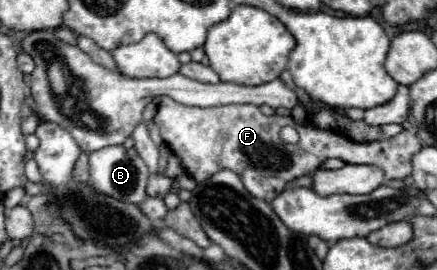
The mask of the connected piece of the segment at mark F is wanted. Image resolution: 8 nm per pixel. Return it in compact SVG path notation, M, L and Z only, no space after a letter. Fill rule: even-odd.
M161 97L155 119L163 141L179 157L185 171L203 183L209 175L231 169L237 173L245 189L267 203L273 201L293 179L313 173L325 159L341 159L345 163L367 163L377 165L385 171L387 179L407 179L411 175L411 157L421 151L421 143L413 129L405 129L399 135L385 141L357 143L337 131L319 131L295 123L293 117L273 115L267 117L257 105L221 105L221 107L189 107L173 101L171 97ZM283 125L293 125L301 141L297 145L285 145L279 137Z

